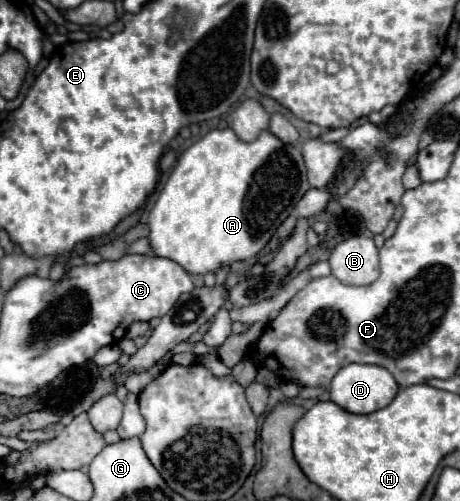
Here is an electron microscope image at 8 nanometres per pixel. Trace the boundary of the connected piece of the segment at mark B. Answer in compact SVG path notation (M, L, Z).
M351 236L329 256L331 274L349 286L367 286L379 278L379 252L373 238Z

